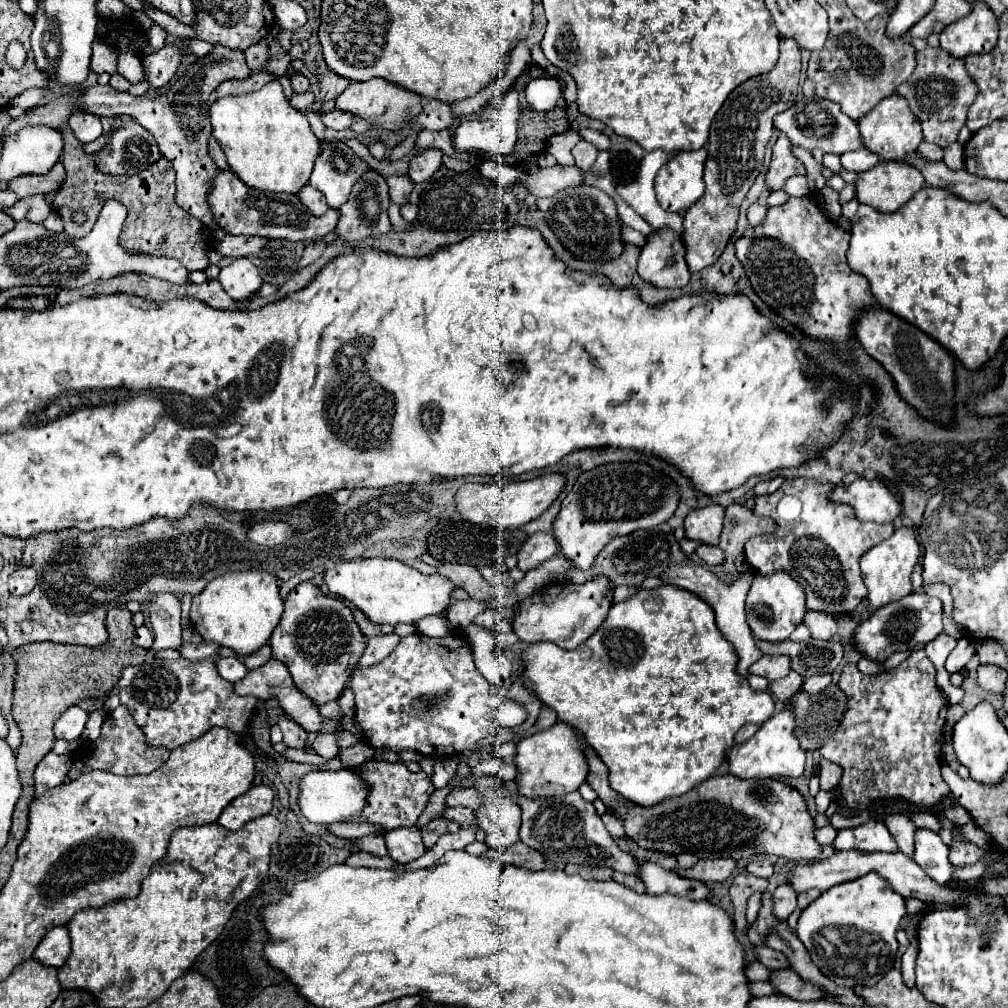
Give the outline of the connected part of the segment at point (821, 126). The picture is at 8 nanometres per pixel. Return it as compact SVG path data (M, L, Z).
M802 98L800 102L796 102L792 108L788 108L786 112L778 114L776 120L774 120L774 126L784 132L790 142L794 146L800 146L804 150L810 150L810 152L816 152L820 150L822 154L844 154L844 152L850 152L850 150L860 150L864 148L862 144L862 138L860 138L860 130L858 130L858 124L848 118L840 106L832 100L824 100L824 98Z

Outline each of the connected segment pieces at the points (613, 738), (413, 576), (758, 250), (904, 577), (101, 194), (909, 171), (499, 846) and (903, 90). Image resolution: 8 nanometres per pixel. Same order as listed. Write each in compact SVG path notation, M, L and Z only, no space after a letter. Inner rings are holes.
M662 586L656 590L640 590L636 596L614 604L612 610L608 612L608 618L604 620L602 628L586 640L580 648L576 650L560 650L560 646L552 646L552 642L540 642L540 644L530 644L522 652L522 662L524 662L524 674L528 686L536 692L536 696L542 700L542 704L550 706L556 710L558 720L574 726L576 730L582 732L584 740L596 750L600 760L608 766L610 770L610 786L628 798L630 802L636 802L638 806L654 806L656 802L662 802L664 798L674 798L682 796L688 790L692 790L696 784L702 780L708 780L714 776L714 772L728 760L728 752L734 746L734 734L744 726L744 724L762 724L774 714L774 700L768 692L754 692L746 678L742 678L736 670L736 650L734 646L724 638L724 634L718 630L714 622L714 610L696 594L682 590L678 586Z
M360 558L338 562L324 572L324 584L330 594L352 602L372 622L396 626L400 622L418 622L430 614L442 614L450 604L454 584L440 574L422 574L416 568L388 558Z
M810 192L802 198L788 198L788 202L782 206L768 208L764 222L758 224L752 234L738 238L734 246L736 256L742 262L752 288L768 306L780 312L794 326L802 328L808 336L832 340L840 346L840 350L844 350L844 342L852 336L852 322L856 320L856 314L876 304L868 280L862 274L854 272L846 262L848 240L850 234L824 216L816 194Z
M898 528L888 540L876 544L874 548L870 548L862 558L860 558L860 568L862 568L862 578L864 584L868 588L868 610L878 610L880 606L886 606L890 602L896 602L904 596L908 596L908 592L912 592L910 586L910 574L912 574L912 566L918 562L920 558L920 546L914 534L914 528Z
M68 126L62 128L60 132L64 136L62 164L66 168L66 180L62 182L52 206L60 214L64 222L64 232L68 236L72 238L86 236L92 230L102 210L102 202L114 198L122 202L128 210L128 218L120 234L120 244L126 250L138 250L150 256L176 258L188 272L204 270L208 266L204 250L210 246L204 246L206 240L202 234L202 222L198 218L192 218L192 214L188 214L174 202L174 168L166 158L160 158L156 166L150 166L140 174L132 174L132 176L104 174L98 170L94 162L94 154L84 152L84 144L76 140L76 136L70 132ZM74 212L86 214L86 222L76 224L72 220Z
M880 162L856 180L856 196L862 204L882 212L896 212L924 186L924 176L906 162Z
M490 774L474 776L476 792L482 806L474 812L480 828L486 832L486 844L492 850L506 850L520 840L520 806L512 798L498 794L502 780Z
M926 46L922 52L916 52L916 62L916 70L896 92L908 100L910 110L920 118L924 140L946 148L956 142L966 122L966 112L976 100L976 82L968 78L964 60L952 58L952 54L942 48Z

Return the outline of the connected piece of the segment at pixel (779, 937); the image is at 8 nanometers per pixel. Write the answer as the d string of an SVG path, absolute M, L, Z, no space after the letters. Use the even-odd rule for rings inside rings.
M764 892L764 896L762 896L762 908L760 908L760 912L758 912L758 918L756 918L756 922L750 926L750 930L748 930L748 940L750 940L750 944L752 946L768 946L768 948L774 948L774 950L780 950L780 952L784 952L786 956L788 956L788 960L792 962L792 968L796 970L796 974L800 974L804 980L810 980L810 982L814 982L816 986L820 986L826 994L828 994L828 998L832 998L832 1000L836 1000L836 1002L840 1002L840 1004L846 1004L846 1006L860 1006L860 996L856 996L854 994L854 990L850 990L850 988L838 988L832 980L828 980L816 966L814 966L814 962L810 960L810 954L808 954L808 950L806 950L806 946L800 942L800 938L796 936L796 932L792 932L790 930L790 926L788 926L788 922L784 920L784 922L780 922L780 918L776 918L774 914L772 914L772 892Z

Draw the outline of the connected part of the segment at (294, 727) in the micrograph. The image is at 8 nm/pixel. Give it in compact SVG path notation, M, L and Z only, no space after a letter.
M280 714L278 716L278 726L282 728L282 734L284 734L284 744L290 746L290 748L302 748L306 744L306 736L308 732L298 724L294 722L292 718L288 718L288 714Z

